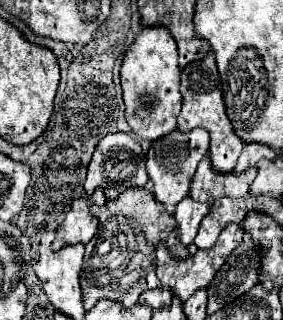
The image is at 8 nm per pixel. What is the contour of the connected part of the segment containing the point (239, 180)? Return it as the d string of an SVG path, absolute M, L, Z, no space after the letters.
M205 155L205 159L199 161L189 193L195 201L203 201L207 205L219 197L247 197L255 173L255 167L249 167L243 173L215 173L215 169L211 169L211 157Z

